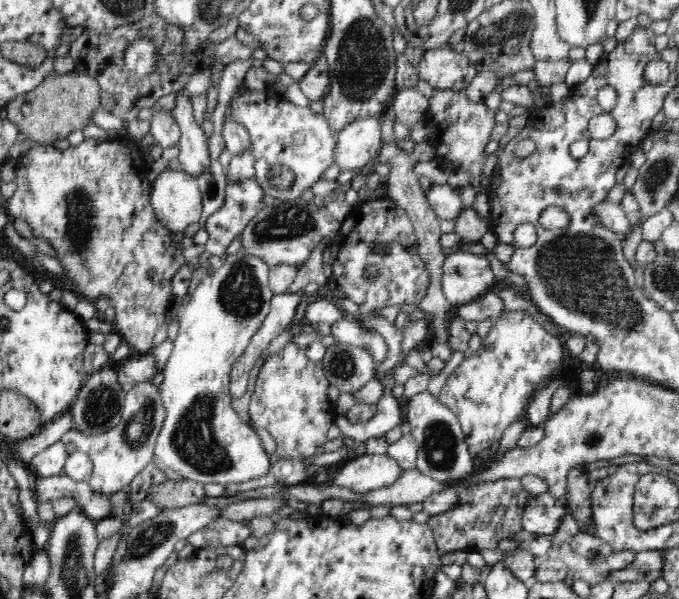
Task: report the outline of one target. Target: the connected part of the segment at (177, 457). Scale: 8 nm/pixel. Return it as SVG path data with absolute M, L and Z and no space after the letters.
M243 248L237 254L224 255L222 261L222 266L213 275L206 275L190 295L186 310L178 320L180 330L173 342L172 354L161 372L164 380L160 384L160 399L165 419L155 442L155 454L164 466L202 484L246 482L271 470L270 456L264 451L258 433L246 425L231 400L232 368L245 354L271 310L274 294L269 287L270 267L261 258L245 254Z

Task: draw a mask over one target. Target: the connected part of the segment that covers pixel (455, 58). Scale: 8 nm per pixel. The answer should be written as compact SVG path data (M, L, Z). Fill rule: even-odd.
M448 43L442 44L440 48L434 48L434 50L425 50L417 69L419 70L419 79L426 80L435 90L465 90L477 74L468 57L464 53L450 49Z

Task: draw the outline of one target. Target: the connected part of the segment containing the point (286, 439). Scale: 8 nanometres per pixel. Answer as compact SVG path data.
M290 342L278 354L268 356L258 372L254 394L248 406L251 422L260 428L265 428L276 441L277 453L280 459L297 459L302 462L314 456L318 448L328 441L328 430L338 416L335 403L328 398L329 381L326 377L323 362L314 362L306 356L306 351L300 350L296 342Z

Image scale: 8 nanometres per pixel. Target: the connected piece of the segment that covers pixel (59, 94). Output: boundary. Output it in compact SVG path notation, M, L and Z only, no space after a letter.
M76 71L66 74L52 72L34 90L12 99L2 114L18 127L28 142L50 145L57 140L67 139L75 130L83 130L93 123L92 116L96 109L101 109L99 105L100 85L96 79Z

